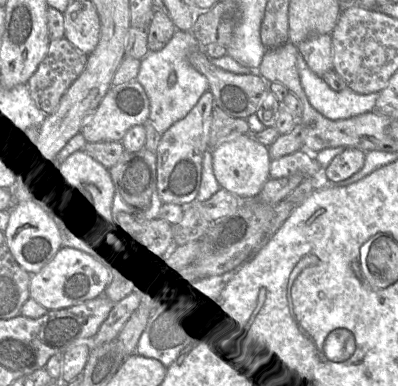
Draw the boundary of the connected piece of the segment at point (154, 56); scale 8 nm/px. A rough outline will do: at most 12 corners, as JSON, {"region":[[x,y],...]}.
{"region":[[177,30],[141,60],[136,80],[160,135],[209,90],[187,61],[201,47]]}

